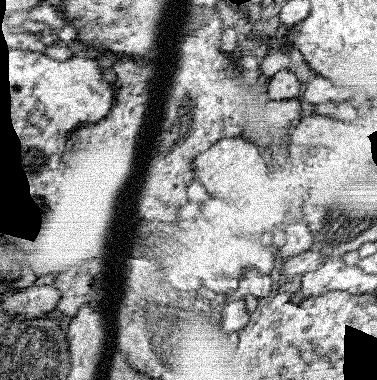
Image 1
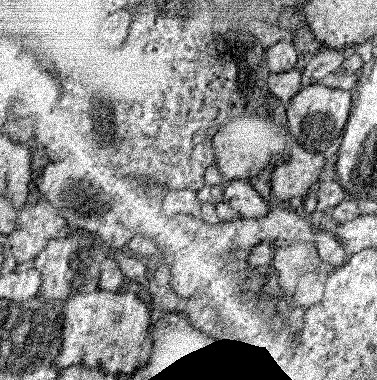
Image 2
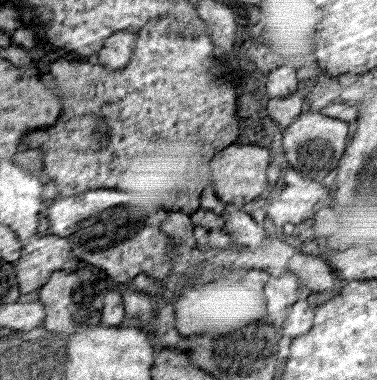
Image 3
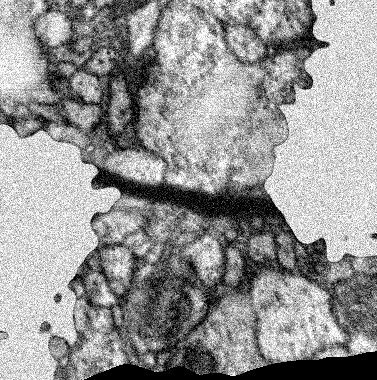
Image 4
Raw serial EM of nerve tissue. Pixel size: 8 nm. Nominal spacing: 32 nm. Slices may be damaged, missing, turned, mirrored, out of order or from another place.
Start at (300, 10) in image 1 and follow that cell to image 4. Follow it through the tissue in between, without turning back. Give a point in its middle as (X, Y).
(53, 29)

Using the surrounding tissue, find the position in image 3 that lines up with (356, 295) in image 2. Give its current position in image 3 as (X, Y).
(344, 326)

